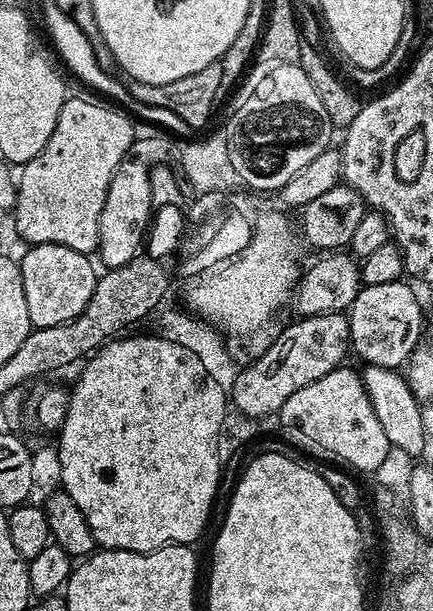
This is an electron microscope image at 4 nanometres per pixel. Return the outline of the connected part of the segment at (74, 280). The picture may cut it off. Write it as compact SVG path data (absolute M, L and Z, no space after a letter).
M36 243L25 249L26 256L20 259L20 266L31 328L72 321L86 308L96 289L98 275L90 264L91 256L81 255L76 253L76 249L68 249L55 243Z

